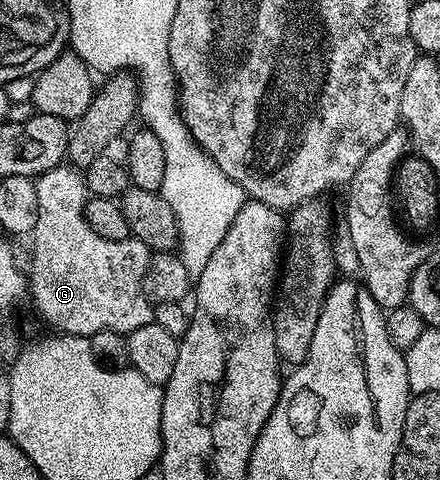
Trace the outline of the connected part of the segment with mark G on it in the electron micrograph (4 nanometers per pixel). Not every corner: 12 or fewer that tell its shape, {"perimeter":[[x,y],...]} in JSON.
{"perimeter":[[84,173],[34,183],[29,300],[56,333],[152,323],[153,255],[101,238]]}

